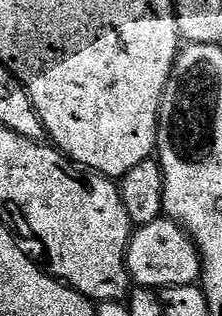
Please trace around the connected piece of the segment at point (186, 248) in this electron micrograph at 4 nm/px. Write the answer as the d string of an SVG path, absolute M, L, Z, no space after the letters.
M162 216L154 224L146 224L133 229L132 238L128 241L128 277L137 287L148 287L154 291L165 290L168 286L190 286L200 281L200 254L189 236L177 222Z

